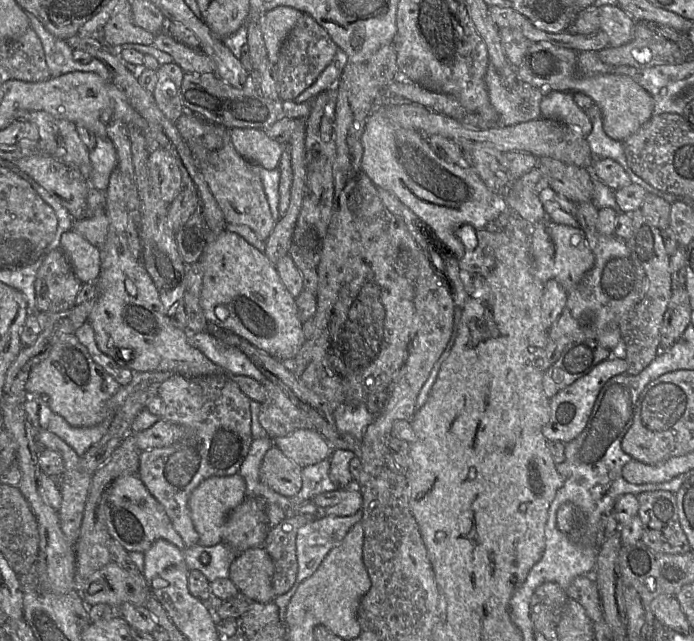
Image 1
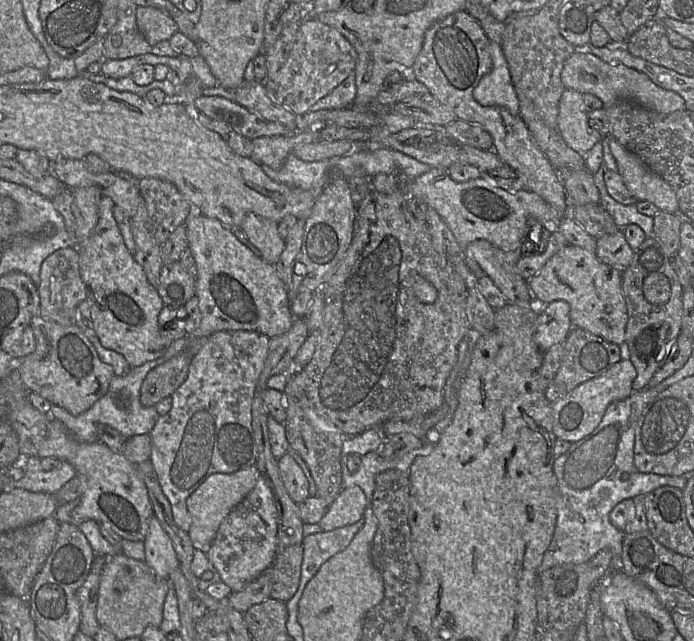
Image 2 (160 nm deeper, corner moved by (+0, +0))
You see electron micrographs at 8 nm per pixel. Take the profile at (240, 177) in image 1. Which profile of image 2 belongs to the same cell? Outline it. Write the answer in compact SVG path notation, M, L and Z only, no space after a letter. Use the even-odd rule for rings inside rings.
M247 213L240 225L248 240L257 247L262 258L275 264L285 248L285 241L278 232L279 222Z

